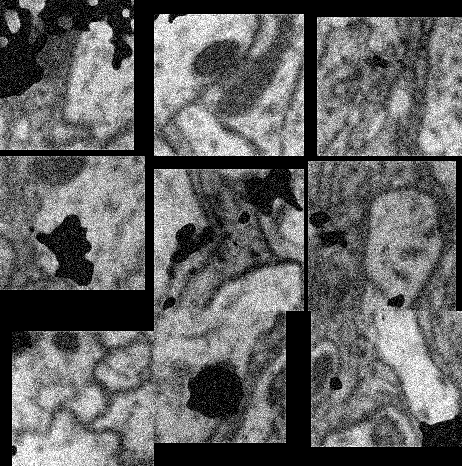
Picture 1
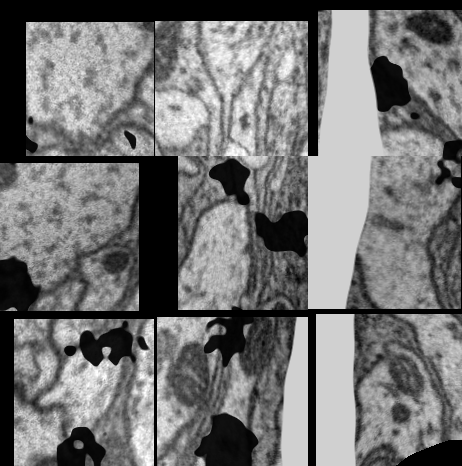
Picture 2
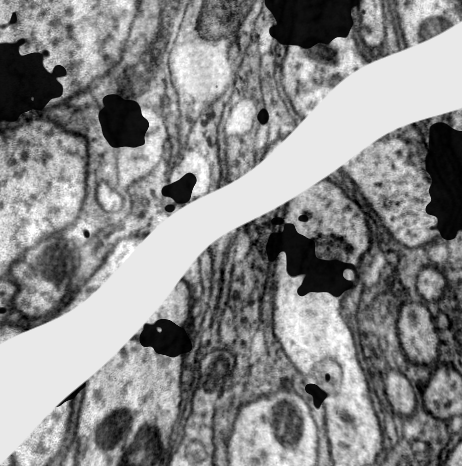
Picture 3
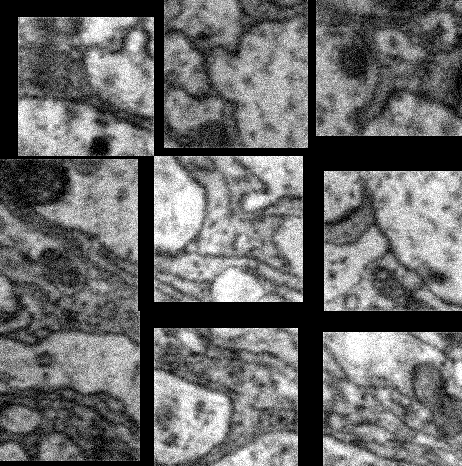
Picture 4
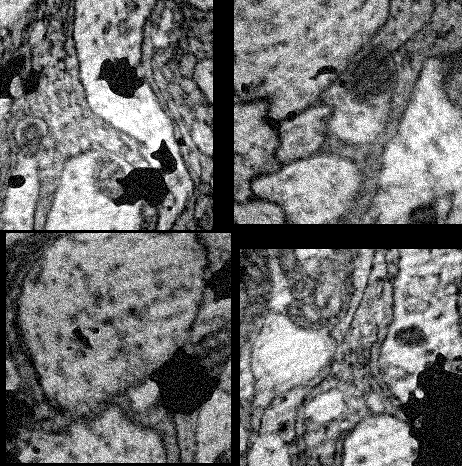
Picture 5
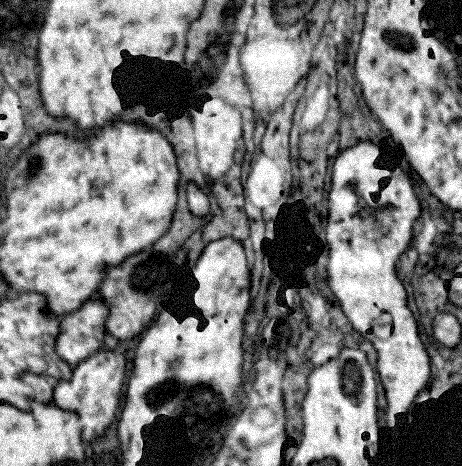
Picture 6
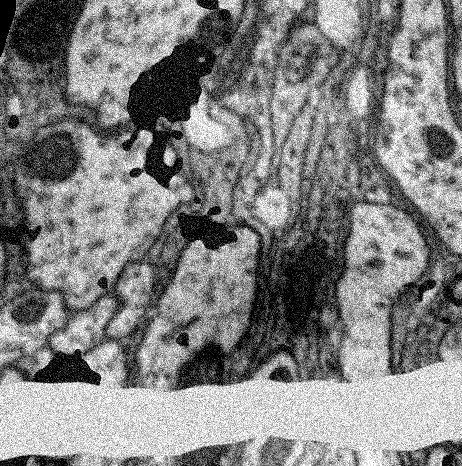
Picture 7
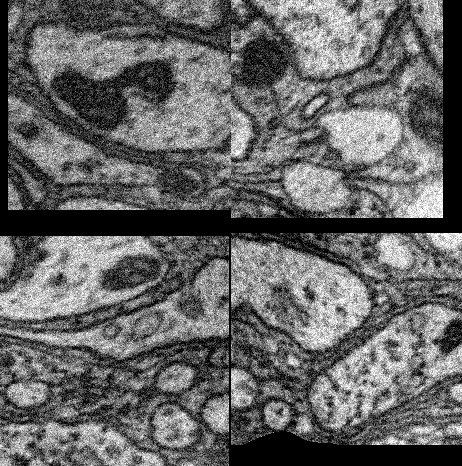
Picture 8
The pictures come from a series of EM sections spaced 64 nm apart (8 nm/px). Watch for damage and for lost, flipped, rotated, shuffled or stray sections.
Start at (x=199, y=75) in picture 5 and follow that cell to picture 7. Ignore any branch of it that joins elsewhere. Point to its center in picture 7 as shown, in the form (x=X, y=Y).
(x=461, y=347)

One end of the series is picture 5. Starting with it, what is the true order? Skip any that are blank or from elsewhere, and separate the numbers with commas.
5, 8, 3, 6, 4, 2, 1, 7

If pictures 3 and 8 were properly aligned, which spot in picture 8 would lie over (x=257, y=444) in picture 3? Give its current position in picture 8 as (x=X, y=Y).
(x=88, y=255)

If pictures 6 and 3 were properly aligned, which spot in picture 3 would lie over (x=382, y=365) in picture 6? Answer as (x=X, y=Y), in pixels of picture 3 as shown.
(x=325, y=423)

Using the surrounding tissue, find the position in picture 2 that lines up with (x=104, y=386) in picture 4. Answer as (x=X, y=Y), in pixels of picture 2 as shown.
(x=419, y=249)

